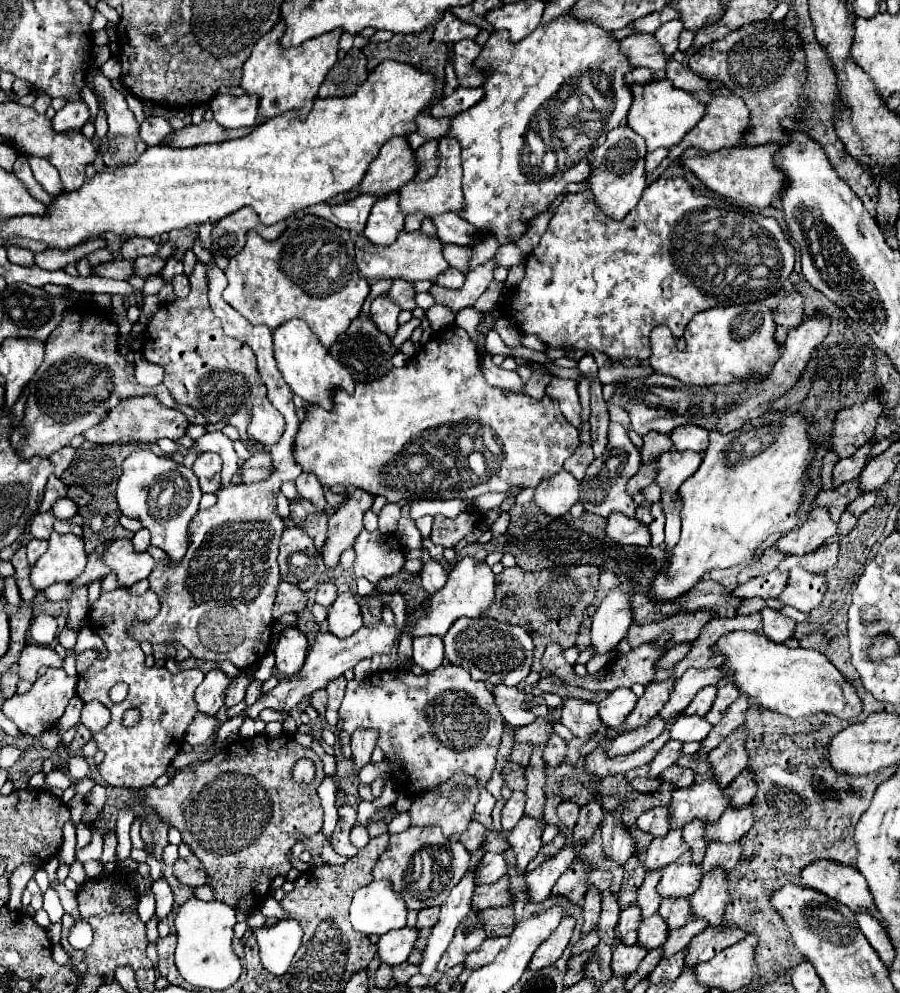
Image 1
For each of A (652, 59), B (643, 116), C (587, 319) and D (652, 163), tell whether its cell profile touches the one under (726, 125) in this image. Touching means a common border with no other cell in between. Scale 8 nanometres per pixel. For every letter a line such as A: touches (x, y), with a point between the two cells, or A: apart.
A: apart
B: touches (690, 128)
C: touches (653, 182)
D: touches (661, 162)

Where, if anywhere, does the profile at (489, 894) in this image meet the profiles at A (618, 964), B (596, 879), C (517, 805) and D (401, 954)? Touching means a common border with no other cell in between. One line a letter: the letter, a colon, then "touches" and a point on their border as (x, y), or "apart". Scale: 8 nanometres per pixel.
A: apart
B: apart
C: apart
D: apart

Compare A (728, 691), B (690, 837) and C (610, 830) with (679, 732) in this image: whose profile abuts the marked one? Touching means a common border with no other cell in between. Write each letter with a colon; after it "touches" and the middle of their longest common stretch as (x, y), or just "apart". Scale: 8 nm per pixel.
A: touches (708, 721)
B: apart
C: apart

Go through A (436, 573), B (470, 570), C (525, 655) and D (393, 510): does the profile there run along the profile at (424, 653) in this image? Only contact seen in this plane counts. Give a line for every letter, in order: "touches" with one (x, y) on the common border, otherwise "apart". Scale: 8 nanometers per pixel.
A: apart
B: touches (428, 634)
C: touches (443, 646)
D: apart

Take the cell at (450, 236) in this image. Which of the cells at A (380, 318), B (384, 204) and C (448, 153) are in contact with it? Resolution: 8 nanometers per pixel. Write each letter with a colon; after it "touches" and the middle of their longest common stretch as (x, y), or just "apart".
A: apart
B: apart
C: touches (443, 212)

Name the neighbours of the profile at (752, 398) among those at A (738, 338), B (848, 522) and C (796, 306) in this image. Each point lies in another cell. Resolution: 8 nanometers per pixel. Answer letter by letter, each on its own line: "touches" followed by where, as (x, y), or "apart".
A: touches (722, 384)
B: apart
C: touches (792, 330)

